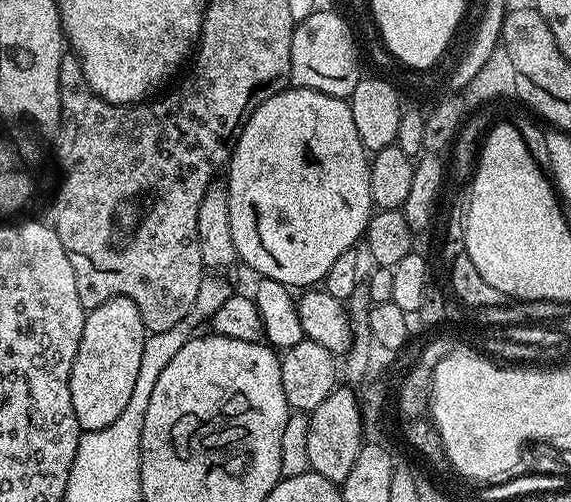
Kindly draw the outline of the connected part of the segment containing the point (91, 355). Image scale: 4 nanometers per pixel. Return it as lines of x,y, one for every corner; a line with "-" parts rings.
125,296
110,298
85,315
82,342
78,342
78,354
70,374
70,402
74,402
74,414
84,432
110,426
126,410
126,402
134,394
134,382
138,382
145,335
138,306

